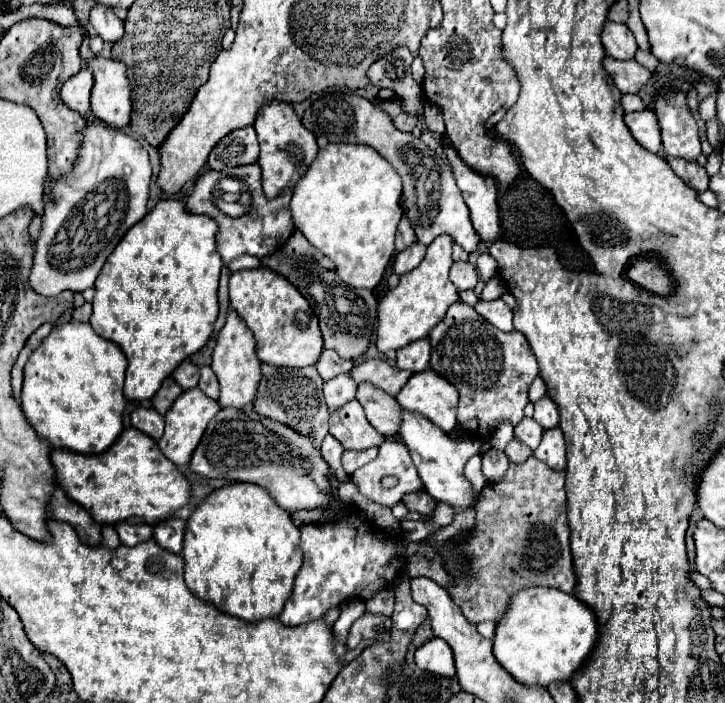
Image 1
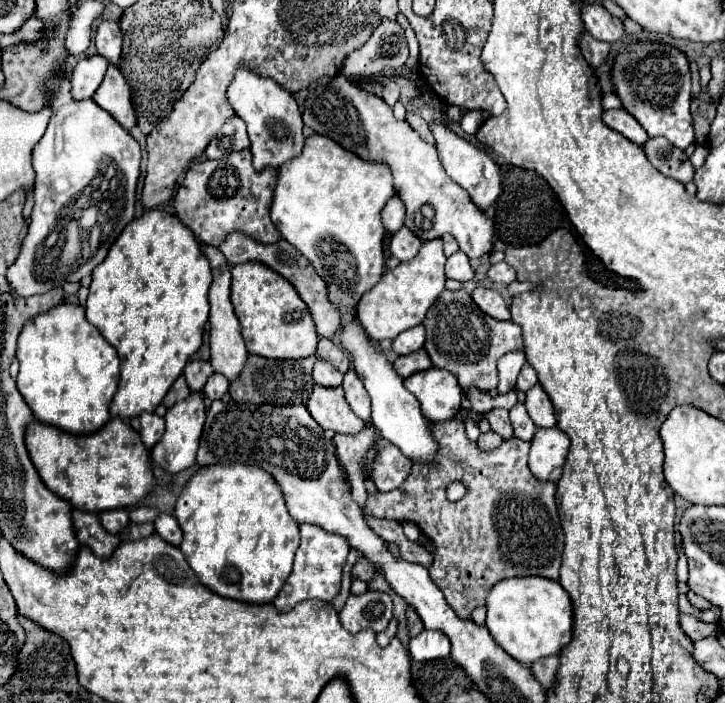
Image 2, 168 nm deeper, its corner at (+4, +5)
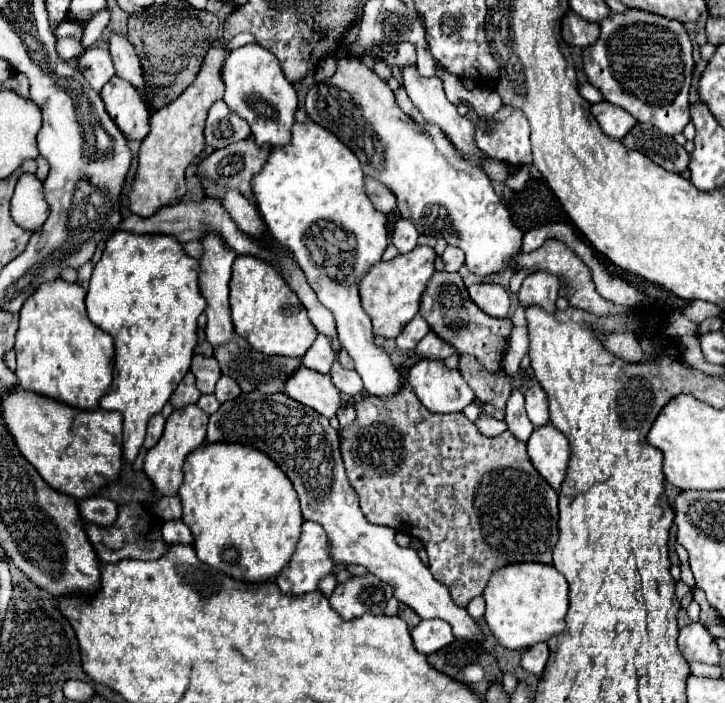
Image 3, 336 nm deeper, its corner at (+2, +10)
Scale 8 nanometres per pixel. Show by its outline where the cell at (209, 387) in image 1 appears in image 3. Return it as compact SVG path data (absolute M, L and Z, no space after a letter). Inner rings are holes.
M222 376L220 380L218 380L218 386L216 386L216 398L218 398L218 402L220 404L224 404L224 402L228 402L228 400L234 400L234 398L238 398L240 396L240 386L230 378L230 376Z

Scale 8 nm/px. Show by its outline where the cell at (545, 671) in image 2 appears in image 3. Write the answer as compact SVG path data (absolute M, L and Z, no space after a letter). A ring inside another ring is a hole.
M538 642L534 646L530 646L524 654L522 654L522 660L520 660L520 666L536 676L542 674L544 666L546 666L546 660L548 660L548 646L546 642Z

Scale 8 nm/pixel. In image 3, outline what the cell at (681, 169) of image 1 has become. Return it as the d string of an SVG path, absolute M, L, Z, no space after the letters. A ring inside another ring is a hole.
M636 124L620 142L630 150L642 152L664 170L684 172L688 168L688 152L684 146L676 144L672 136L654 130L654 126Z

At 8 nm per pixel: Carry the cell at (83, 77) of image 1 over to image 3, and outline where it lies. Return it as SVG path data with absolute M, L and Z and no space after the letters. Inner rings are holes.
M88 48L82 58L80 58L80 72L84 74L84 78L88 80L88 84L92 86L94 92L100 92L104 88L104 84L116 74L114 66L112 66L112 58L108 50L102 48Z

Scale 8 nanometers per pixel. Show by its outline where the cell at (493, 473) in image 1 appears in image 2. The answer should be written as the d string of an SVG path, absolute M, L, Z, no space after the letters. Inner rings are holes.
M488 431L488 433L484 433L484 435L478 437L478 449L484 451L484 453L494 451L496 447L500 447L500 443L502 443L502 439L494 431Z

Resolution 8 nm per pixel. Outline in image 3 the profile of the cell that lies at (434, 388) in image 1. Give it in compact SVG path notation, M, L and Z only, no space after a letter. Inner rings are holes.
M420 360L408 370L408 382L418 400L430 412L462 412L476 400L476 394L458 374L442 360Z

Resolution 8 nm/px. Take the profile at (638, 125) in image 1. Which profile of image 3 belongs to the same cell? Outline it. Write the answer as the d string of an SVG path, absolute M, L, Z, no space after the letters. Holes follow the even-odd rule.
M608 102L592 104L590 112L596 118L596 122L600 124L602 132L616 140L620 140L622 134L626 134L626 130L630 130L630 126L636 124L636 120L630 118L630 114L626 114L626 110L614 106L614 104L608 104Z

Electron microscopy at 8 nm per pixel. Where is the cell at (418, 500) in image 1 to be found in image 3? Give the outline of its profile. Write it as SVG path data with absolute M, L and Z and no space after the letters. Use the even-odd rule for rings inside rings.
M406 380L402 382L400 390L394 396L364 394L360 398L360 402L356 402L354 408L356 408L356 420L350 426L340 428L338 434L340 434L340 452L342 452L346 476L350 480L350 486L360 496L360 506L362 506L360 510L364 512L364 516L372 524L390 526L396 532L406 532L406 534L418 538L424 544L424 550L428 552L432 576L450 590L450 596L458 606L468 606L468 602L472 598L476 598L476 596L480 596L484 592L486 582L488 582L494 568L502 568L502 566L518 564L518 562L552 564L552 548L554 548L554 544L558 540L558 494L548 486L548 482L532 466L532 462L530 462L530 458L526 454L526 444L524 442L518 442L508 430L502 432L500 436L486 438L486 436L478 434L474 422L470 422L462 412L458 412L458 414L432 414L432 412L428 412L418 402L412 386Z

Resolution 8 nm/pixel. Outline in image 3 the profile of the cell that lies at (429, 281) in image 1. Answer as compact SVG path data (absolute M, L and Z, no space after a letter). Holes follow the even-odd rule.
M416 246L412 252L398 254L390 262L374 264L368 274L360 280L360 300L364 312L372 320L374 336L394 340L408 324L408 318L418 312L420 296L426 288L426 282L434 274L434 258L436 252L430 246Z

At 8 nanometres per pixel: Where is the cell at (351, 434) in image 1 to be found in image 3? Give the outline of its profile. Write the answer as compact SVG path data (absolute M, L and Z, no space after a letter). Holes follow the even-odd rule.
M300 366L292 372L292 376L286 380L286 386L282 388L284 394L298 400L304 406L314 408L318 414L332 418L336 416L336 410L342 406L342 398L338 388L330 382L328 374L320 374L316 370L310 370L306 366Z

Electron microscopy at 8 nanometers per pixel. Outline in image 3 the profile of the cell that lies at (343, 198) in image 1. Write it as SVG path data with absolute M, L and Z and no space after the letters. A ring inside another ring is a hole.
M310 118L306 122L294 122L290 142L286 146L274 146L260 174L252 178L252 194L256 198L258 212L262 214L272 238L278 244L286 246L288 250L292 250L298 266L304 270L318 300L334 314L338 326L338 338L354 358L356 372L364 382L364 390L368 394L378 394L378 396L396 394L404 378L398 372L398 368L390 362L388 354L382 348L374 346L372 322L368 314L362 310L358 296L360 278L374 264L382 260L382 254L390 244L386 214L378 212L366 198L364 172L360 168L358 158L346 144L342 144L334 134L330 134L326 128L318 126Z

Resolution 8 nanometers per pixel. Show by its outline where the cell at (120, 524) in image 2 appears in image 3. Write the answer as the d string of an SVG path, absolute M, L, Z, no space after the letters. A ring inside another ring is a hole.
M92 496L92 498L80 500L78 510L86 522L94 522L98 526L110 526L110 522L114 522L114 518L118 516L116 504L102 496Z

